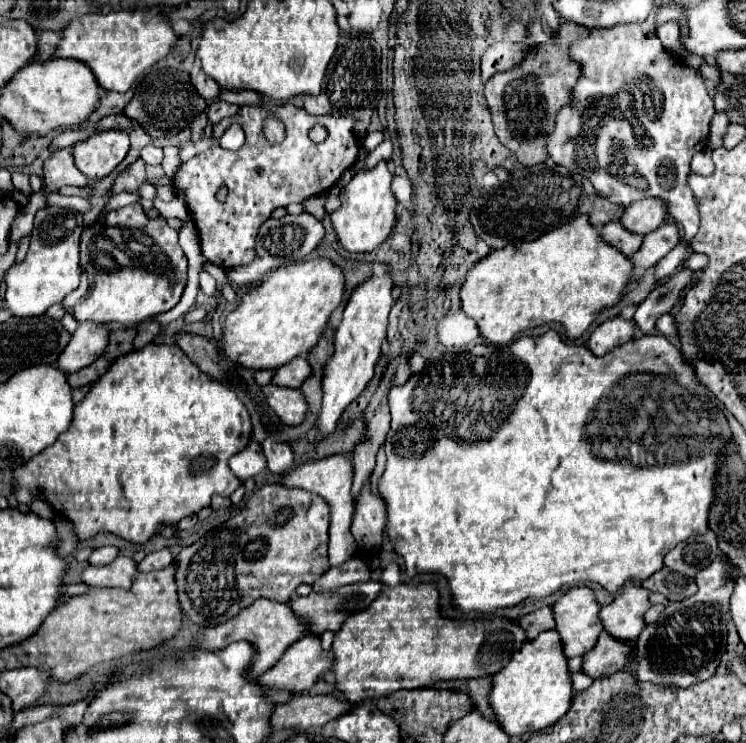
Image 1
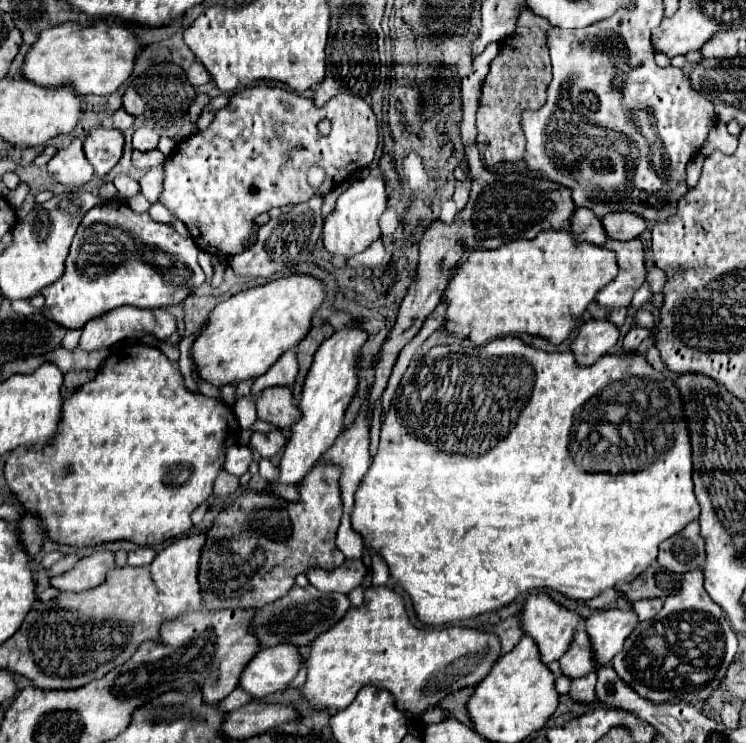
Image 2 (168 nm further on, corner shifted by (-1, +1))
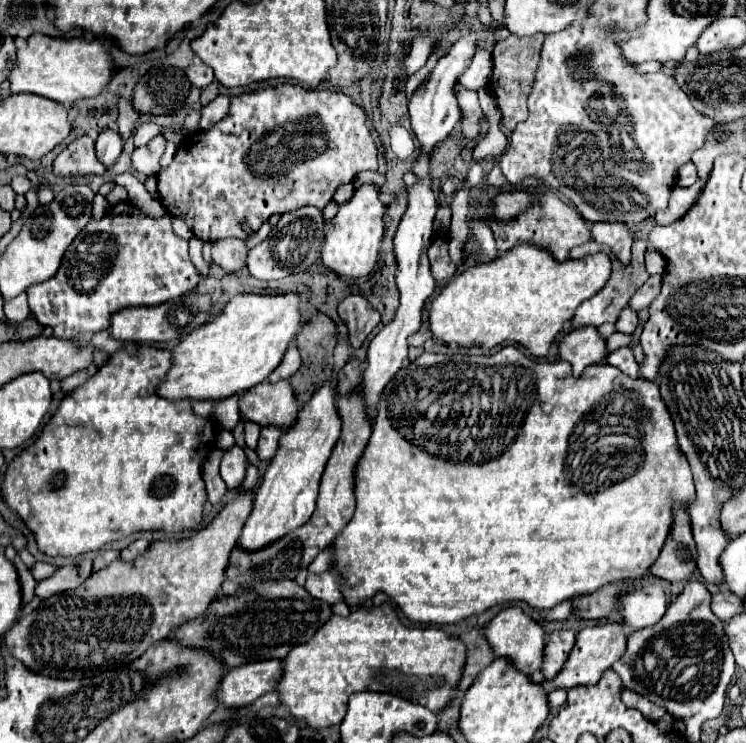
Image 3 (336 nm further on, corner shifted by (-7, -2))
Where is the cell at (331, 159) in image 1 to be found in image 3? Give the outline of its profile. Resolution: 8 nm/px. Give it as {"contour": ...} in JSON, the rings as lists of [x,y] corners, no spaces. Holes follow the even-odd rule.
{"contour":[[[278,84],[274,88],[268,86],[268,88],[262,88],[262,90],[256,90],[256,92],[234,96],[234,98],[230,98],[228,116],[224,116],[218,124],[214,124],[206,132],[200,130],[200,132],[188,134],[182,140],[182,144],[178,144],[178,150],[176,150],[176,156],[174,156],[172,164],[156,174],[162,204],[166,206],[166,210],[172,216],[182,218],[186,222],[186,226],[194,232],[194,236],[198,236],[204,242],[222,240],[222,238],[228,238],[228,236],[246,240],[248,232],[242,230],[242,224],[248,224],[250,230],[256,232],[272,214],[284,214],[288,210],[296,210],[296,208],[302,208],[302,206],[316,206],[316,208],[322,210],[328,202],[332,202],[332,196],[334,196],[338,186],[352,182],[358,176],[358,172],[362,172],[362,170],[378,170],[378,160],[376,160],[378,150],[376,150],[376,144],[374,144],[374,140],[370,136],[366,120],[368,118],[366,118],[364,110],[360,106],[356,106],[350,100],[350,96],[346,96],[344,92],[336,92],[336,90],[308,90],[308,88],[302,88],[302,86]]]}

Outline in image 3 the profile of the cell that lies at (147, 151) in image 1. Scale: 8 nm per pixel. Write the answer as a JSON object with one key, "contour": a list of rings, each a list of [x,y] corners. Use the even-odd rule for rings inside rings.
{"contour":[[[152,122],[140,124],[140,126],[134,130],[134,134],[132,134],[134,146],[146,146],[156,134],[160,134],[160,126],[158,126],[158,124],[152,124]]]}

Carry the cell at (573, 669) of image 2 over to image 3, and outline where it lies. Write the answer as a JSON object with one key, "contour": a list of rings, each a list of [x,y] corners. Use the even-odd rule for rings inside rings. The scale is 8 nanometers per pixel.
{"contour":[[[560,630],[560,632],[548,634],[546,646],[544,646],[544,666],[540,666],[546,680],[554,678],[560,672],[560,668],[564,666],[574,642],[576,642],[574,630]]]}

